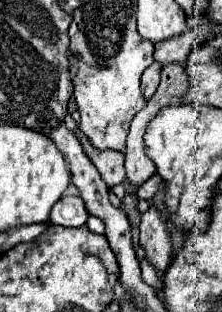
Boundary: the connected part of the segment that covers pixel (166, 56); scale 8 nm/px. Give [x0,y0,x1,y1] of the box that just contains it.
[155,29,197,65]

